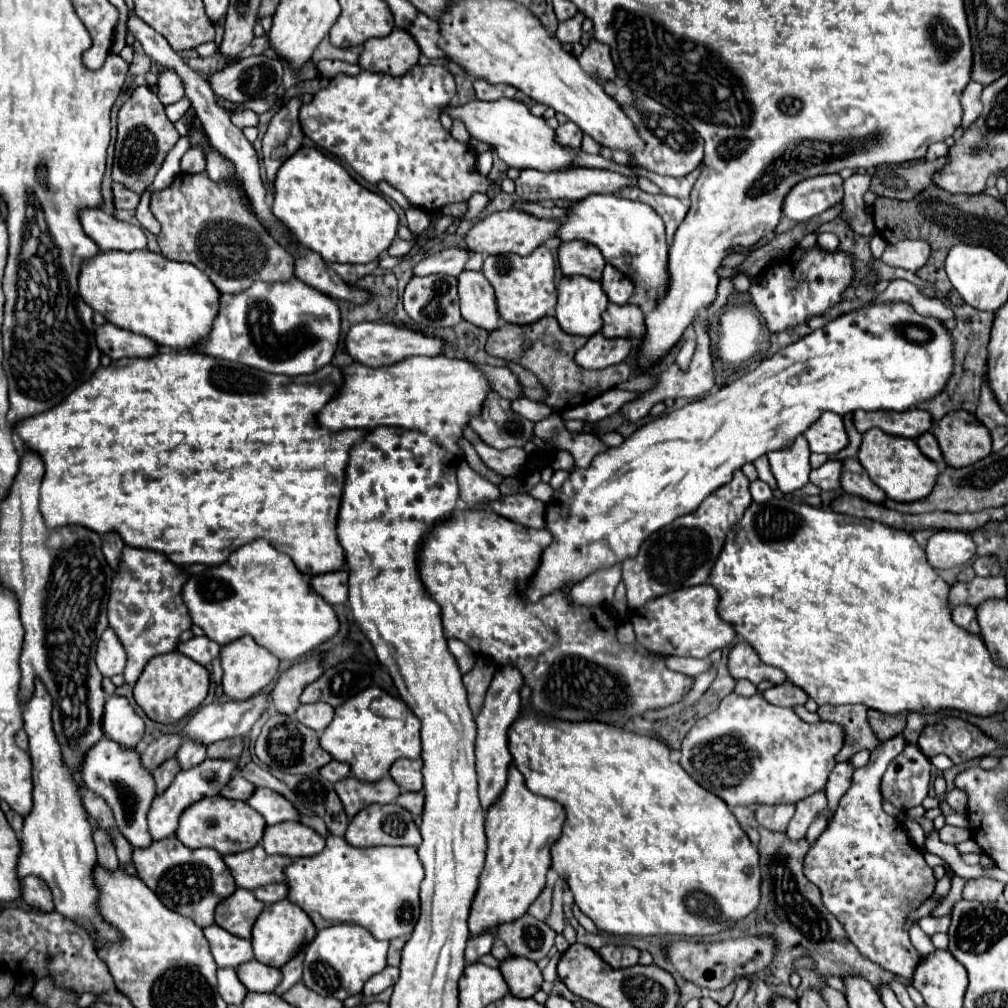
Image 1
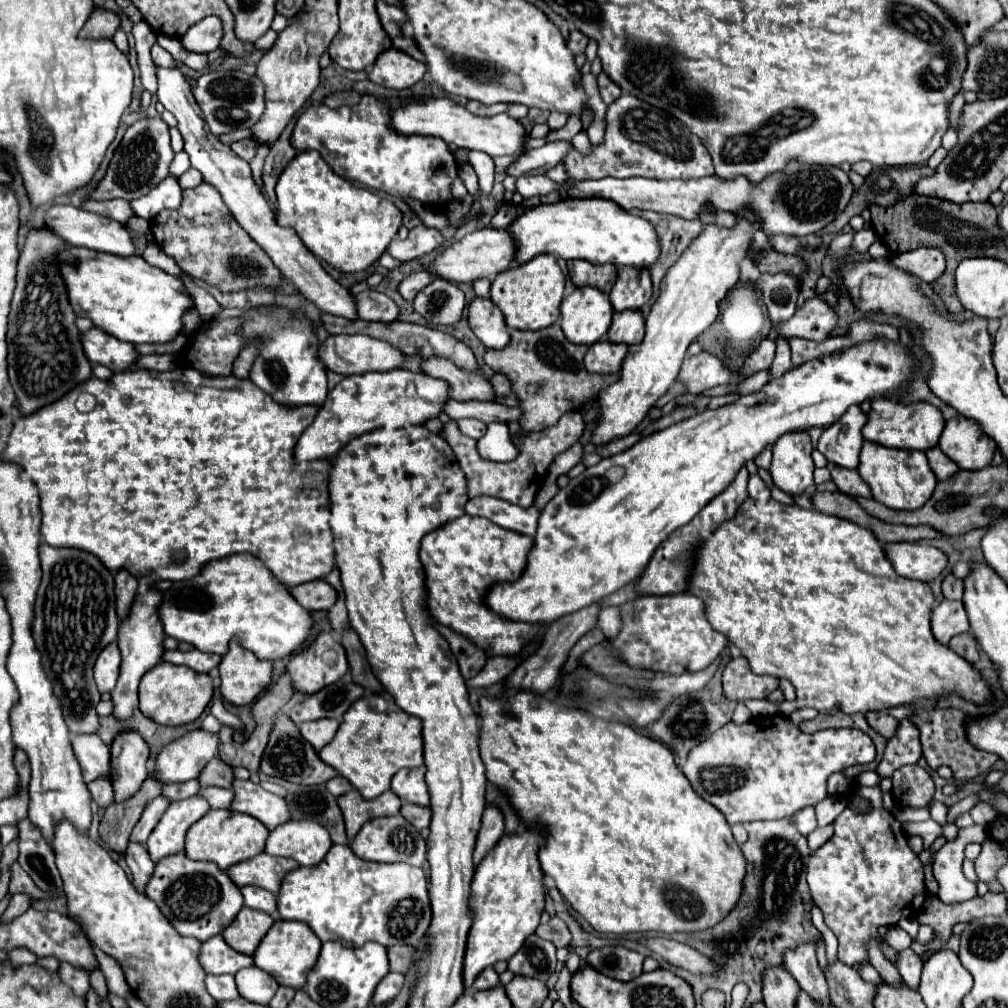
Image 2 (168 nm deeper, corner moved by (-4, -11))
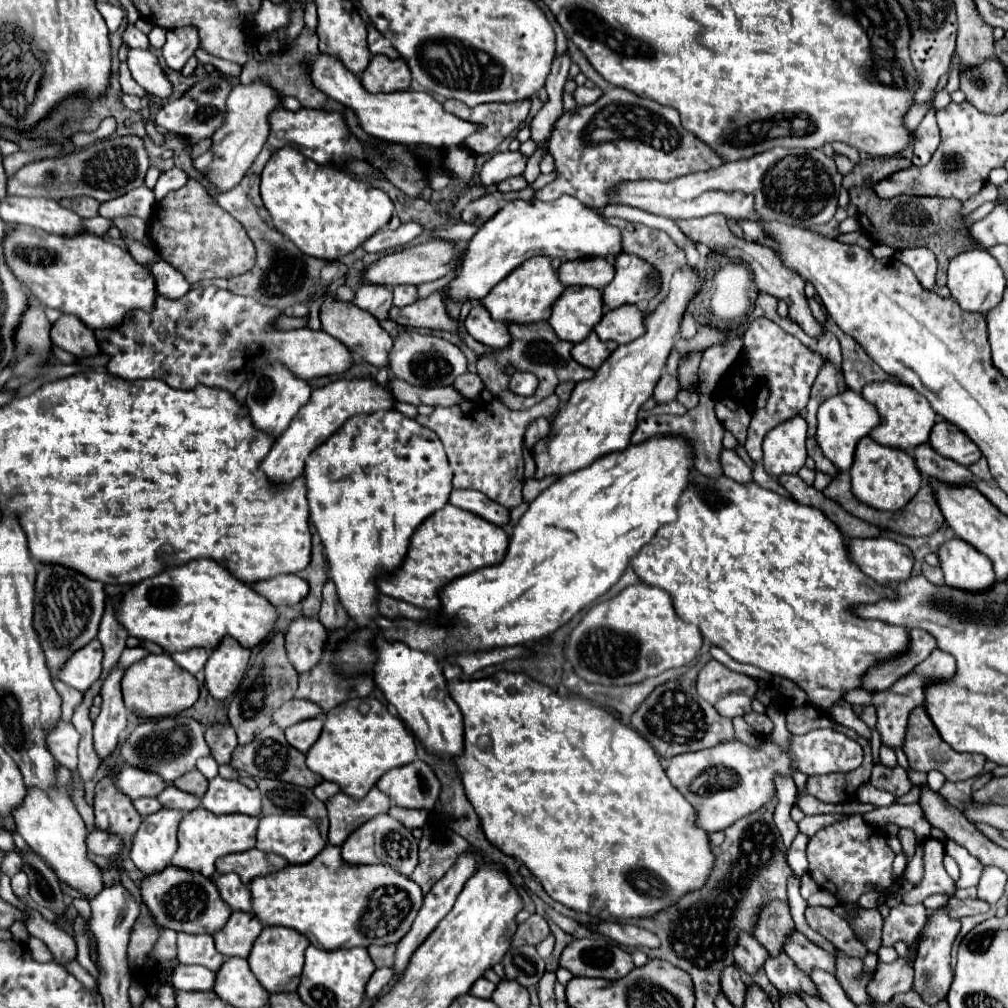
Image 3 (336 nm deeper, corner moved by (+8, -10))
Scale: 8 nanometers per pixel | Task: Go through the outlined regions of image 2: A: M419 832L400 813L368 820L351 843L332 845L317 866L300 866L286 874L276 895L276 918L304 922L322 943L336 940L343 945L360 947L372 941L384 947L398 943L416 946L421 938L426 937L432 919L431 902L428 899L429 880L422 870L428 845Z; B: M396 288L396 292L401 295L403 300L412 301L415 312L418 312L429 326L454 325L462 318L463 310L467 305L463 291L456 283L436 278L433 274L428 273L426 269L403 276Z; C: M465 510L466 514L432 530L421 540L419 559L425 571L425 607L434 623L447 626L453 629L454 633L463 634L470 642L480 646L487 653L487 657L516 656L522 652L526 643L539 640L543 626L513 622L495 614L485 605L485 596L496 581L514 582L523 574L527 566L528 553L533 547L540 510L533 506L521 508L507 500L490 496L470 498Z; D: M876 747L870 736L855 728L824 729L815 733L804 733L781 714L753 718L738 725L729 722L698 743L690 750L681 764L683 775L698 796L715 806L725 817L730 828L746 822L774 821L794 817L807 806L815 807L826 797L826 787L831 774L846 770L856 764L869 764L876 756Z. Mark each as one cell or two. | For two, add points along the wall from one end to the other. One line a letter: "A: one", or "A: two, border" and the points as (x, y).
A: two, border (349, 844), (351, 849), (362, 859), (383, 863), (403, 862), (421, 867)
B: two, border (436, 279), (432, 279), (427, 283), (412, 300)
C: two, border (466, 514), (485, 517), (501, 527), (533, 537)
D: one

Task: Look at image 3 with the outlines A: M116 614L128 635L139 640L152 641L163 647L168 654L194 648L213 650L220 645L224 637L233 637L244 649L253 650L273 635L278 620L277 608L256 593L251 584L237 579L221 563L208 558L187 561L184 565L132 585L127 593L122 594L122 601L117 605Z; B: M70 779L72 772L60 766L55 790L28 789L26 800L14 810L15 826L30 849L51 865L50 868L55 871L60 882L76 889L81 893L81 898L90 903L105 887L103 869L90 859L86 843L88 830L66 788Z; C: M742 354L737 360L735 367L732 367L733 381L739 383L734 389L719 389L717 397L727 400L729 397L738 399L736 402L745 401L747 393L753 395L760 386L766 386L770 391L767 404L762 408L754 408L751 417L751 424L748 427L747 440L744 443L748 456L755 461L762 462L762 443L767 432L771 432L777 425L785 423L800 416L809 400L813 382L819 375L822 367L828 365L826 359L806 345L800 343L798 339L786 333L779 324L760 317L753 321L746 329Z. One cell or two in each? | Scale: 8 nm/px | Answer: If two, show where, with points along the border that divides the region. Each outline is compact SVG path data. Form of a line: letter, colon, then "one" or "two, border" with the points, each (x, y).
A: one
B: one
C: one

